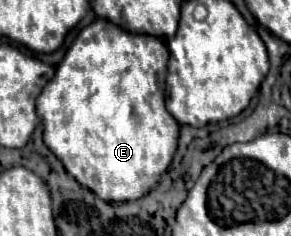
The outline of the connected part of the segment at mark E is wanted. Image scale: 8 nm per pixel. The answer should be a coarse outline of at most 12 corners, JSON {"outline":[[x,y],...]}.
{"outline":[[98,17],[36,99],[104,201],[146,195],[180,127],[168,47]]}

